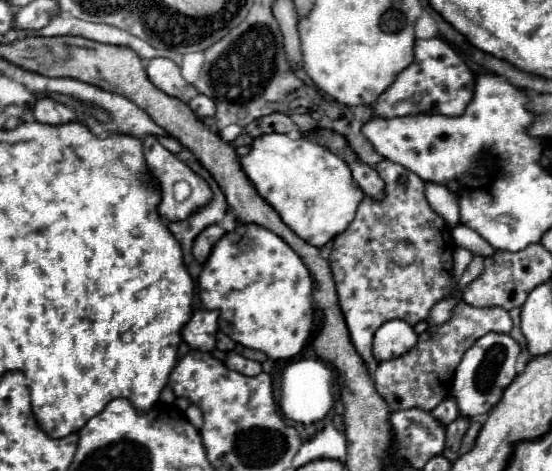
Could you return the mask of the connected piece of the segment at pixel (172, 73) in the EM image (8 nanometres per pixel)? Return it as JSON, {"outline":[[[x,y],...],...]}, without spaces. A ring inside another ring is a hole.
{"outline":[[[155,57],[145,67],[147,77],[151,83],[171,97],[179,97],[181,91],[187,87],[187,81],[181,77],[181,69],[165,57]]]}

